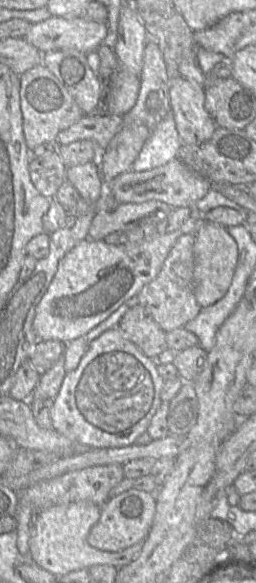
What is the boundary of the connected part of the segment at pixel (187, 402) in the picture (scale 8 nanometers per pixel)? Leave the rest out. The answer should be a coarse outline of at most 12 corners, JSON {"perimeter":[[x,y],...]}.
{"perimeter":[[193,384],[168,405],[169,435],[185,437],[198,417]]}

